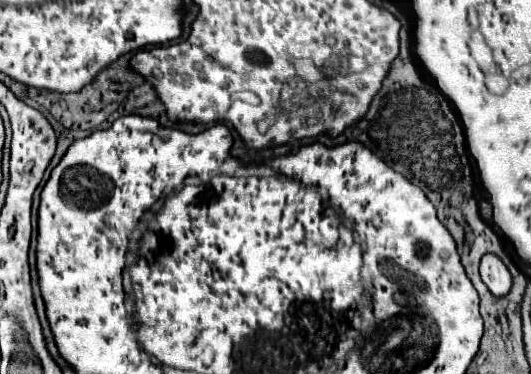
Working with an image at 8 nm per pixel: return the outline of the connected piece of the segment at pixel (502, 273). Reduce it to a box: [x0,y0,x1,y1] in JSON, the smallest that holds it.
[479,255,511,297]

